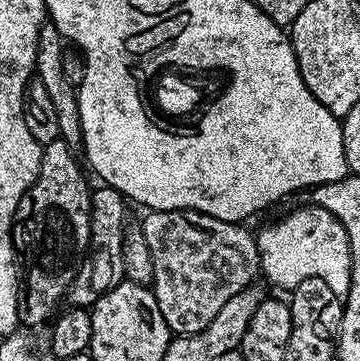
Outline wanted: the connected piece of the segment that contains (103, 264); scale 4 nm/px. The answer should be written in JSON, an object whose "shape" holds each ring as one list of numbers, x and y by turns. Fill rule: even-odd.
{"shape":[[98,186,90,194,90,248,92,251,77,265,74,281,66,292,65,303,76,308,89,309,106,292,124,279,124,234,128,201,114,188],[91,254,91,256,90,256]]}

